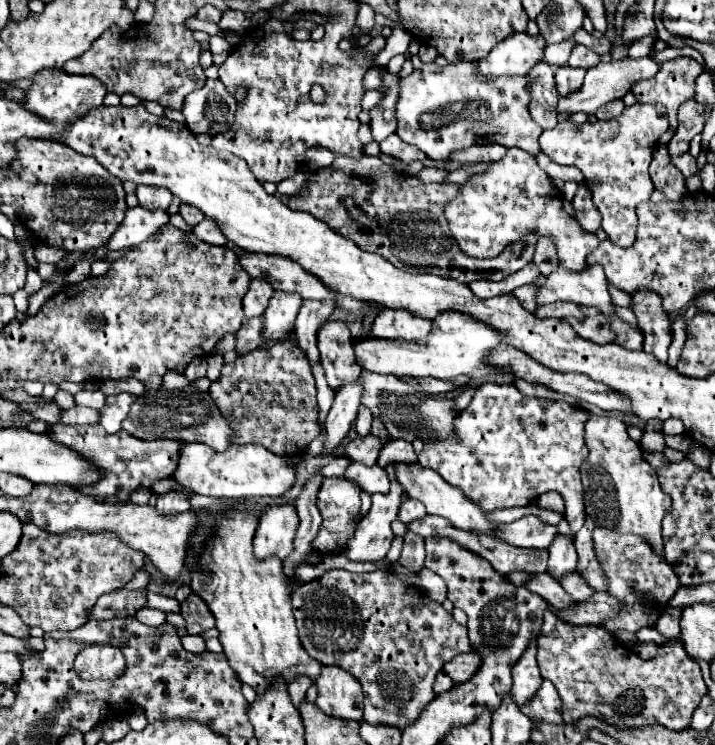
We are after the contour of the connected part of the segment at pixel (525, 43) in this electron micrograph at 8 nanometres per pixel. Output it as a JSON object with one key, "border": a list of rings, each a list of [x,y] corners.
{"border":[[[513,32],[513,36],[507,36],[501,44],[495,44],[489,56],[477,64],[485,76],[527,74],[533,64],[543,62],[545,46],[547,44],[539,34],[529,36],[527,32]]]}

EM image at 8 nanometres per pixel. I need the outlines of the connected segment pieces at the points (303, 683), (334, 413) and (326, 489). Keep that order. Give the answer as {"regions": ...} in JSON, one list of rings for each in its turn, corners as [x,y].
{"regions":[[[[299,676],[288,684],[288,692],[295,706],[299,706],[299,700],[305,698],[307,688],[309,688],[309,680],[305,680],[305,676]]],[[[361,382],[347,384],[337,390],[335,402],[325,418],[325,432],[327,432],[325,452],[333,454],[335,448],[341,446],[341,442],[347,438],[357,416],[359,398],[361,398]]],[[[343,476],[323,480],[319,494],[317,494],[317,498],[319,498],[317,504],[319,504],[319,510],[323,516],[323,524],[321,524],[317,538],[313,540],[315,552],[337,554],[337,552],[341,552],[341,548],[347,546],[347,542],[353,538],[353,530],[357,526],[357,522],[353,518],[355,518],[355,514],[359,514],[359,508],[361,508],[359,496],[361,496],[361,488],[357,488],[357,484],[353,484],[351,480],[345,480]]]]}

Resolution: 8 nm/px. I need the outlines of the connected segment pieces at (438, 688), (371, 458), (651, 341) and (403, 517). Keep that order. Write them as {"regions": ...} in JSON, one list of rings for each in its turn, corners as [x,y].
{"regions":[[[[439,672],[435,678],[433,689],[436,695],[448,691],[453,686],[453,682],[448,675]]],[[[369,434],[369,436],[363,436],[363,438],[357,438],[353,442],[349,442],[345,446],[345,454],[349,456],[349,460],[353,462],[361,462],[365,466],[373,466],[379,458],[379,452],[381,448],[389,442],[391,438],[387,440],[377,440],[377,436]]],[[[633,292],[631,310],[639,326],[645,330],[643,350],[653,354],[659,362],[667,362],[667,348],[671,344],[671,320],[661,306],[661,296],[655,292]]],[[[413,498],[405,500],[405,502],[401,504],[401,508],[399,508],[399,520],[401,520],[405,526],[409,526],[413,520],[419,520],[419,518],[425,518],[425,516],[427,516],[425,508],[421,506],[419,500],[413,500]]]]}

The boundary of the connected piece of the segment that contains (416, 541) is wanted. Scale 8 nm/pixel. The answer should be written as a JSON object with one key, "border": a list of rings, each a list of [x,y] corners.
{"border":[[[407,532],[405,534],[405,542],[403,542],[403,552],[401,552],[401,558],[399,558],[399,562],[407,568],[407,570],[411,570],[411,572],[415,572],[415,574],[419,574],[421,570],[423,570],[423,562],[425,562],[425,548],[423,548],[423,538],[421,536],[417,536],[417,534],[413,534],[413,532]]]}

